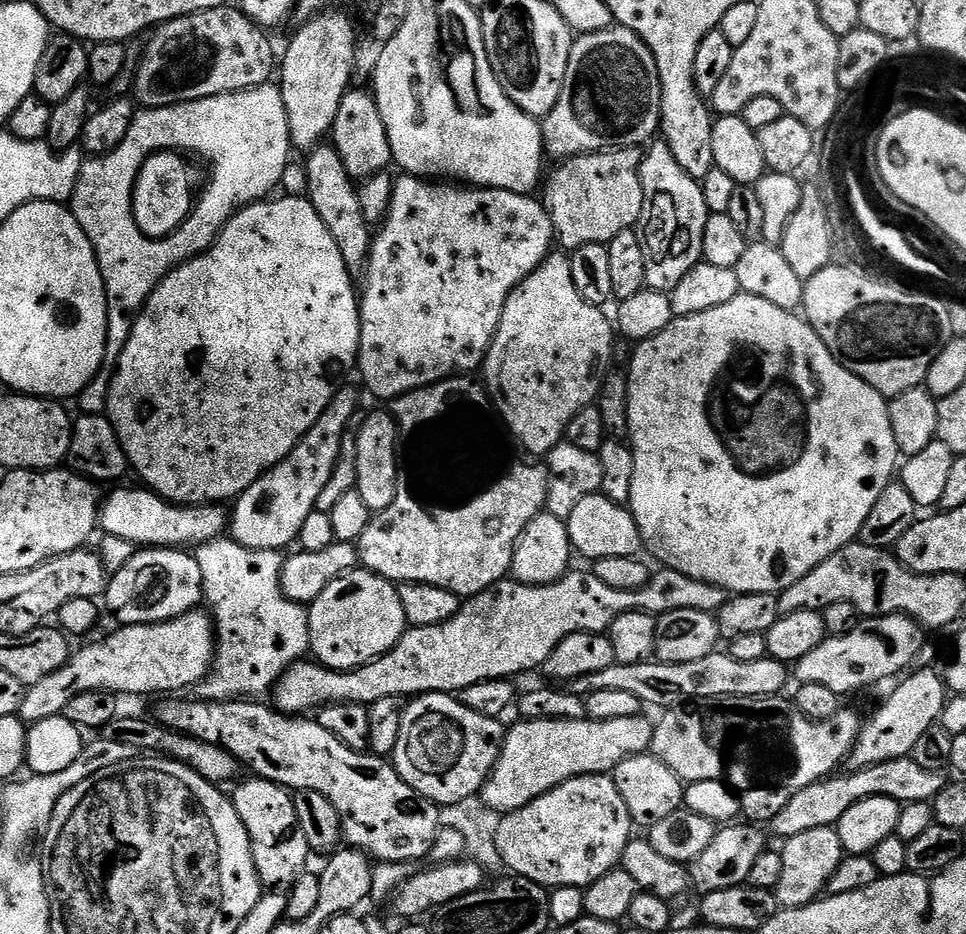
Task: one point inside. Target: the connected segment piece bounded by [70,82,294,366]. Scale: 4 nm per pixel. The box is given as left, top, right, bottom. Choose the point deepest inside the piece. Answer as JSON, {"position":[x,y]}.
{"position":[246,136]}

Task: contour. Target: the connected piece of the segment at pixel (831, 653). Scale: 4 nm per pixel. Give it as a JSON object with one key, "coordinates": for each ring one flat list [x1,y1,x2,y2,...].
{"coordinates":[[909,616,864,618,859,621,856,629,845,636,829,635,827,640,814,646,814,650,810,650,806,658,797,660,794,665,794,680,797,685,826,686,826,690,834,690,836,696,847,698,859,688,868,688,879,680,890,679,891,676,899,677,905,670,911,669,914,658,924,643,925,629]]}

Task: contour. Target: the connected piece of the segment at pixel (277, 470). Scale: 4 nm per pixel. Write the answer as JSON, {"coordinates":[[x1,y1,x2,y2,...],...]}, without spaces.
{"coordinates":[[337,387,330,406,326,406,322,418,318,418,318,422,314,422,312,429,296,443,292,455,275,464,269,472,258,478,258,482,251,484,244,493,236,497,234,501,236,509,231,509,230,512,231,539,244,547,249,547,250,550,272,551,284,550,287,544,295,545,299,541,300,531,306,518,310,518,310,514,316,511,318,494,322,494,326,482,330,482,330,474,334,474,334,466,338,462,338,454,342,446,342,434,346,434,346,430,357,419,356,407,359,404,360,396,354,389]]}

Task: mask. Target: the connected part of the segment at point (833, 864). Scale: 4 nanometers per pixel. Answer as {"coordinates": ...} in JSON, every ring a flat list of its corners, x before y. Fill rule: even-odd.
{"coordinates":[[835,827,794,834,794,838,783,841,779,851,782,854,782,878,778,878,774,891,780,908,801,908,821,899,834,870,838,870,838,862,842,862,846,855]]}

